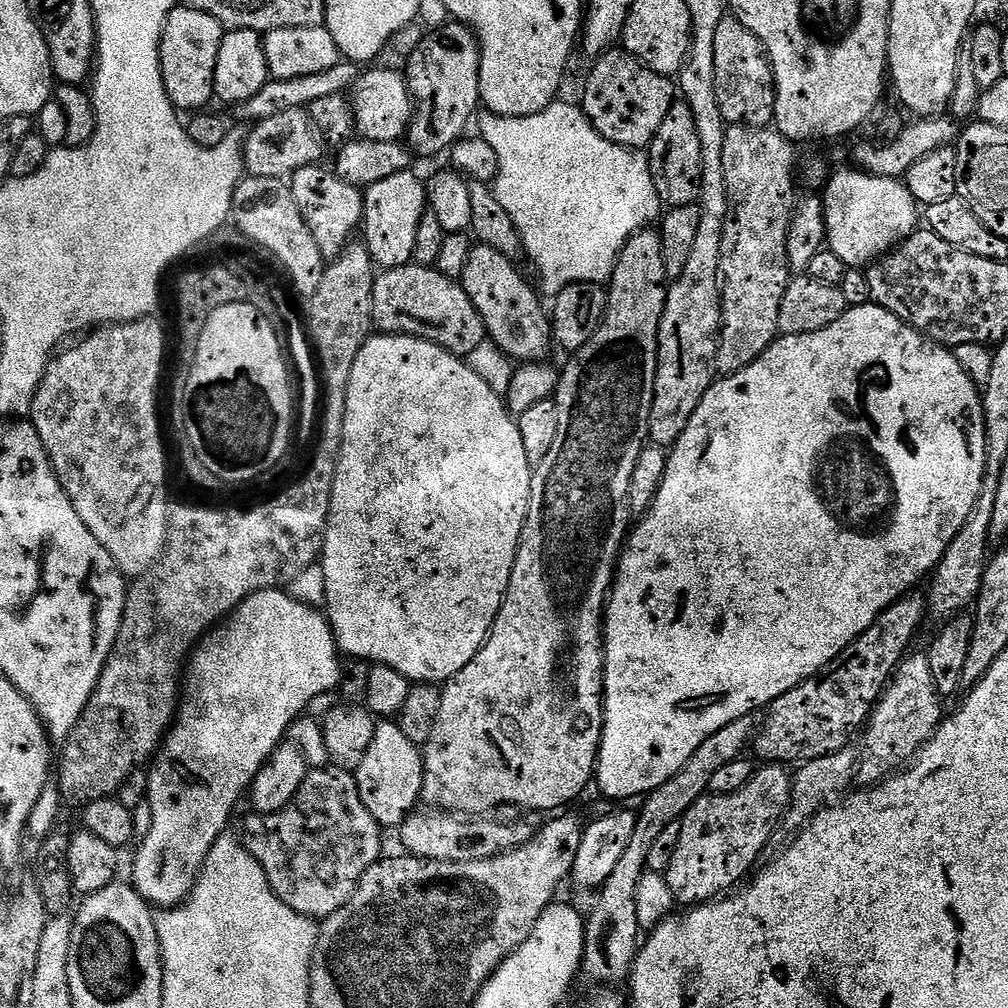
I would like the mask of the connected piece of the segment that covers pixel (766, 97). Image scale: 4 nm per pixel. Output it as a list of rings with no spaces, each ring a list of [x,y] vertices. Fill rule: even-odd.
[[[731,14],[718,22],[718,34],[714,34],[714,86],[722,118],[729,125],[762,128],[773,123],[776,100],[773,63],[762,41]]]

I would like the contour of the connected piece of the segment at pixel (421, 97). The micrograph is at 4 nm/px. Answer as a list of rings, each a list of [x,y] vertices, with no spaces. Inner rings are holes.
[[[448,22],[437,32],[429,31],[418,50],[408,59],[406,79],[414,101],[412,126],[406,137],[411,151],[417,157],[447,153],[469,131],[468,123],[472,115],[474,120],[476,107],[479,109],[482,104],[480,42],[475,32],[459,22]]]

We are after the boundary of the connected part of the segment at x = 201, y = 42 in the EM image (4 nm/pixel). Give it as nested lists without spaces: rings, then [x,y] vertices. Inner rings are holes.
[[[177,6],[166,18],[160,39],[160,69],[166,94],[181,113],[195,114],[213,103],[216,94],[214,70],[218,66],[218,50],[225,31],[218,18],[193,8]]]

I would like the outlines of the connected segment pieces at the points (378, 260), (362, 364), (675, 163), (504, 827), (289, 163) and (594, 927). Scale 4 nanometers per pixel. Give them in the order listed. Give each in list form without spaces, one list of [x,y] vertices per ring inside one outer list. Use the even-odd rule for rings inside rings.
[[[409,170],[390,175],[380,182],[365,187],[364,193],[364,218],[362,221],[362,243],[372,256],[373,265],[377,269],[403,268],[406,264],[413,263],[414,238],[418,234],[418,222],[422,222],[422,214],[428,208],[428,189],[423,179],[415,176],[415,171]]]
[[[369,336],[362,350],[358,350],[358,358],[354,358],[354,370],[350,370],[340,457],[334,474],[320,559],[320,573],[326,581],[324,613],[341,653],[372,664],[390,666],[416,684],[439,685],[458,675],[488,639],[488,632],[508,592],[522,526],[528,513],[533,471],[534,466],[526,458],[526,449],[522,446],[519,423],[509,412],[505,397],[495,393],[474,372],[467,359],[448,352],[433,340],[417,336]]]
[[[673,103],[670,114],[666,114],[662,126],[658,126],[658,134],[654,134],[651,144],[648,145],[646,155],[654,178],[654,186],[665,205],[678,208],[699,201],[702,142],[698,142],[698,126],[694,110],[690,110],[688,104]]]
[[[448,810],[413,811],[399,825],[403,851],[410,856],[421,856],[423,860],[442,862],[474,862],[482,858],[494,858],[499,852],[509,852],[532,839],[534,828],[524,820],[503,824],[500,820],[455,820]]]
[[[305,109],[281,112],[271,118],[257,121],[253,128],[255,129],[252,132],[252,138],[249,141],[246,140],[244,144],[245,171],[253,179],[289,177],[298,169],[317,165],[321,161],[319,159],[323,150],[326,150],[323,137]]]
[[[744,717],[716,731],[690,756],[690,761],[686,762],[682,770],[678,770],[678,774],[674,774],[674,778],[647,793],[643,801],[644,809],[639,809],[628,843],[616,859],[616,865],[595,893],[597,896],[592,904],[592,913],[587,913],[586,916],[582,972],[585,977],[588,975],[590,979],[597,980],[597,985],[616,986],[620,984],[619,980],[627,981],[631,977],[632,966],[638,955],[638,941],[642,936],[638,897],[640,881],[643,880],[648,867],[650,846],[658,838],[658,834],[666,830],[666,826],[677,823],[687,814],[690,806],[694,806],[694,802],[708,792],[710,778],[714,778],[714,772],[719,767],[739,759],[745,753],[743,750],[747,742],[749,744],[754,736],[752,722]]]

